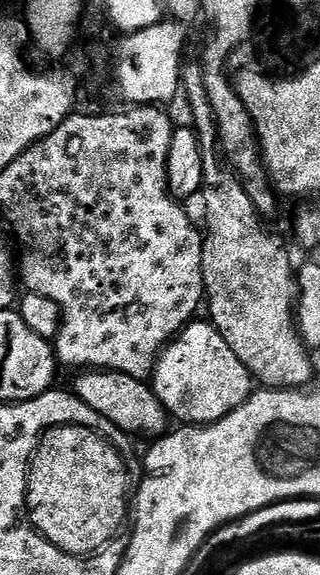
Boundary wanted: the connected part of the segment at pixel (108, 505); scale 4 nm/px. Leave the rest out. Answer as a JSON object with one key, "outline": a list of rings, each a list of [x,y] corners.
{"outline":[[[70,424],[64,427],[54,427],[50,431],[43,432],[39,438],[38,445],[35,447],[34,456],[30,462],[30,469],[26,479],[26,515],[30,525],[35,531],[47,542],[66,552],[69,555],[78,558],[87,558],[95,552],[105,547],[107,543],[113,542],[119,531],[125,517],[128,517],[128,495],[126,499],[126,489],[128,487],[128,479],[124,469],[124,463],[121,457],[116,453],[115,449],[108,445],[104,440],[100,439],[93,430],[85,428],[81,425]]]}

